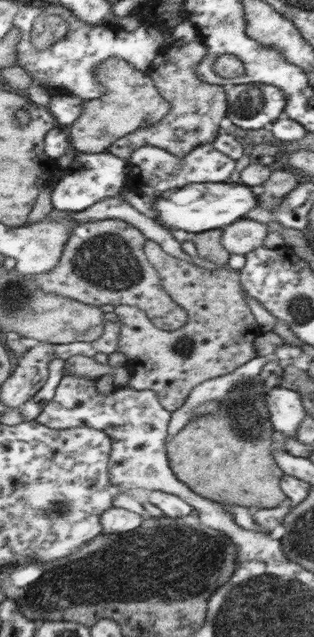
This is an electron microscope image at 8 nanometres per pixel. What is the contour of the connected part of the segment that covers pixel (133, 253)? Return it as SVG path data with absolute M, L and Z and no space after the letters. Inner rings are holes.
M109 218L74 224L69 229L57 264L45 274L33 273L30 280L43 292L52 292L95 307L101 304L111 304L114 307L120 304L133 305L140 308L157 328L164 330L181 328L186 323L185 311L161 288L157 272L149 265L143 252L142 246L145 241L143 234L124 220Z

